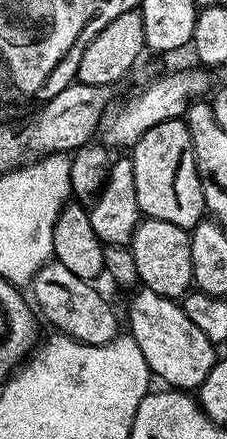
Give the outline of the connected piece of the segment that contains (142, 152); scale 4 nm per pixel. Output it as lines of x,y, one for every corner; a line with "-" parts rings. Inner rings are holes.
176,119
157,123
133,146
129,160
133,163
133,183
137,187
137,203
139,212
144,218
156,217
168,221
188,231
204,220
207,204
201,191
201,179
197,171
197,163
193,155
193,143
187,130
186,120

